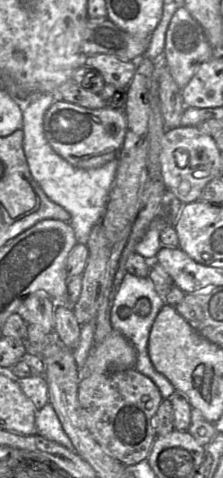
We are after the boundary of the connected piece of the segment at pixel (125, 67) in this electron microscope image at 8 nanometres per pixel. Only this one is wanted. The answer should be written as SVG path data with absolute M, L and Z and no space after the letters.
M97 54L86 58L86 65L98 70L107 84L127 88L136 72L136 61L123 61L113 55Z

